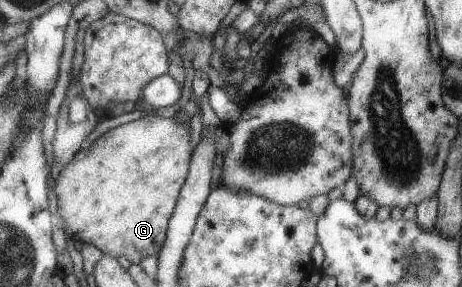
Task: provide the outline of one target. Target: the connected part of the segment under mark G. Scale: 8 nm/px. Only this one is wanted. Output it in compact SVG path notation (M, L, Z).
M149 113L139 120L108 130L90 146L84 146L56 180L58 221L66 236L92 244L113 258L125 256L132 264L138 265L148 256L158 256L166 244L171 218L190 173L193 152L189 124L178 117L162 118Z

